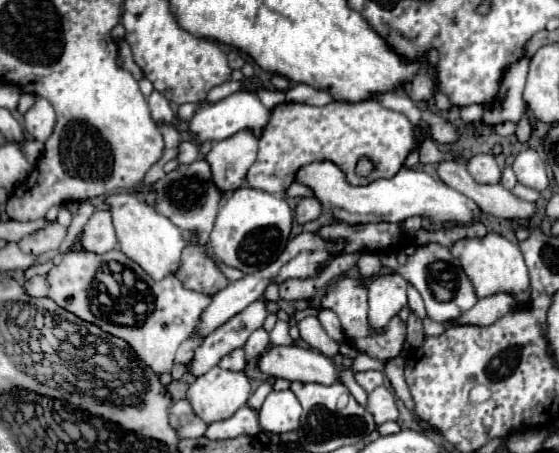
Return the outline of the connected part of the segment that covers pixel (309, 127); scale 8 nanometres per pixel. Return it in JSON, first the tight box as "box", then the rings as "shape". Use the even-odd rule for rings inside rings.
{"box":[247,99,427,195],"shape":[[[373,99],[361,103],[329,103],[323,107],[281,103],[273,109],[271,119],[259,139],[259,157],[247,173],[247,181],[253,189],[283,195],[285,187],[293,183],[299,165],[329,159],[347,173],[349,183],[367,185],[379,177],[393,177],[421,139],[427,139],[427,131],[423,127],[421,135],[415,135],[413,123],[403,113],[385,109]],[[359,159],[369,159],[375,163],[373,171],[365,177],[355,173]]]}

